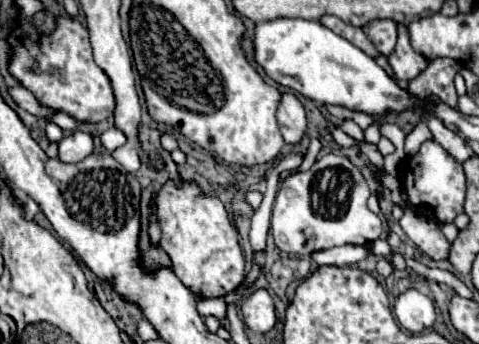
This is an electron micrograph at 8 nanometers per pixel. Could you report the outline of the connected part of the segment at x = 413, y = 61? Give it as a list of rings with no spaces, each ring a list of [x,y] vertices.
[[[397,23],[397,45],[395,45],[393,53],[387,57],[387,61],[393,69],[393,75],[399,77],[399,81],[411,81],[429,65],[429,61],[425,61],[425,57],[421,57],[417,51],[413,51],[405,23]]]

